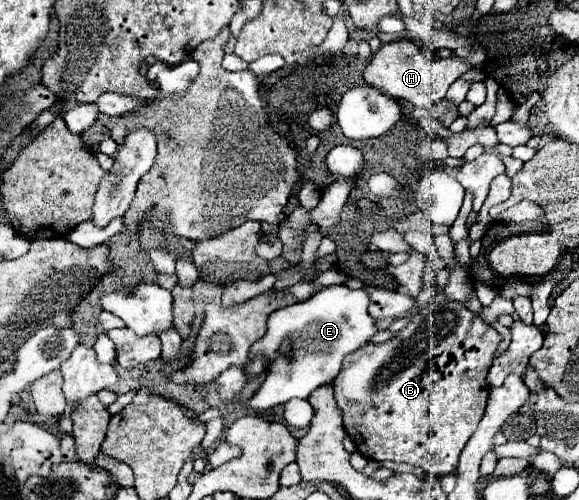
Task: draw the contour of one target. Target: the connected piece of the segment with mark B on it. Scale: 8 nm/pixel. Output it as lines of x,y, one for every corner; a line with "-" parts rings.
437,269
437,287
439,287
439,295
435,297
435,301
421,309
409,323
405,329
397,331
397,335
393,335
389,341
379,343
379,345
365,345
359,347
357,351
353,351
351,355
347,355
343,359
343,369
341,373
335,377
333,387
335,387
335,399
337,399
337,407
341,409
341,417
343,417
343,425
347,435
355,441
357,451
371,459
371,461
395,461
395,463
409,463
409,465
419,465
423,467
427,473
431,475
447,475
453,473
457,469
457,461
459,455
465,447
465,443
469,441
469,437
475,433
483,413
485,413
485,405
487,405
487,395
489,395
489,387
487,387
487,365
493,359
493,353
497,349
497,345
503,341
503,337
485,321
481,321
481,317
477,317
475,313
471,313
469,309
465,309
461,303
453,303
443,295
443,287
447,285
447,271
445,269

